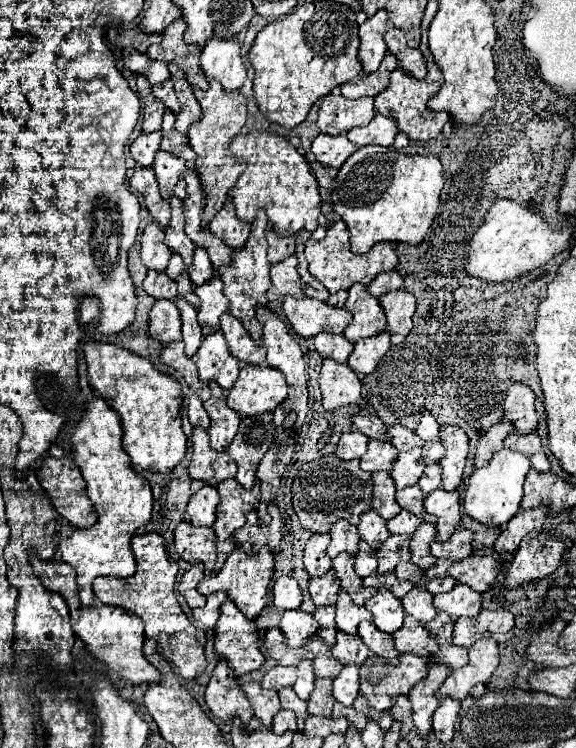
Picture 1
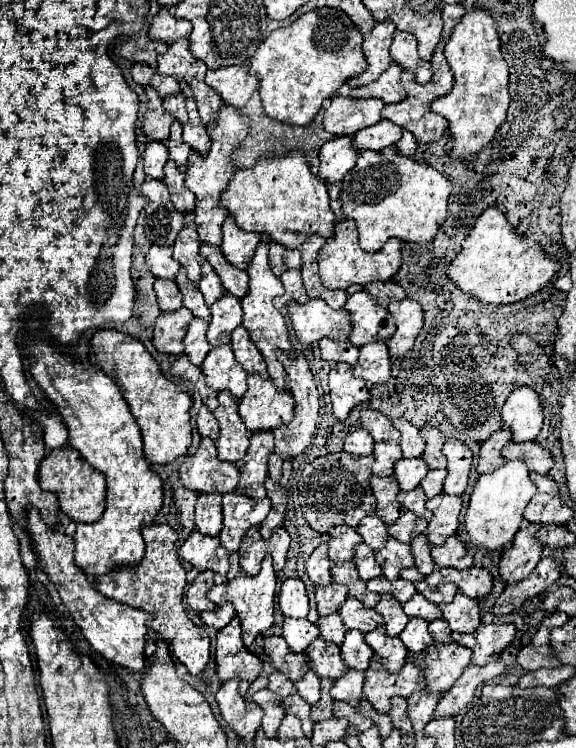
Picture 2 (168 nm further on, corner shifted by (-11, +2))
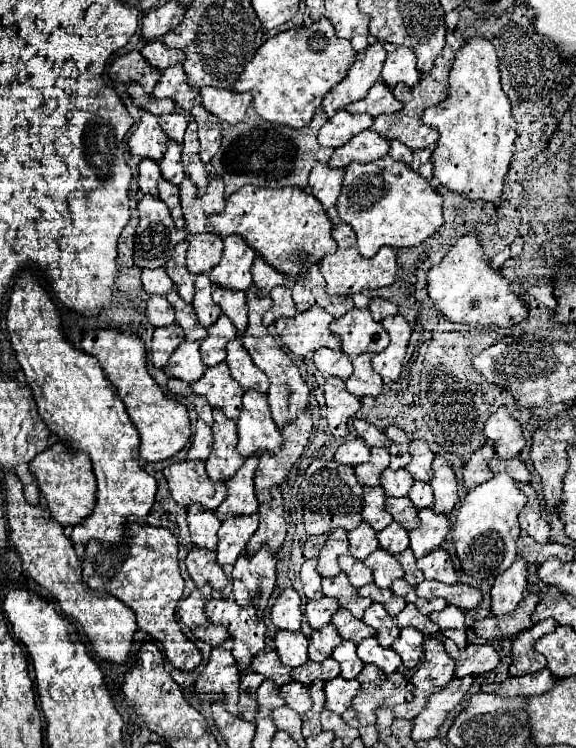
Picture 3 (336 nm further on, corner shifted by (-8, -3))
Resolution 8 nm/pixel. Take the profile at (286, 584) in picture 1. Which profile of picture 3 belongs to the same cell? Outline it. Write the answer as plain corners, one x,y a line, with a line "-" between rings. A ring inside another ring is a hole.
287,587
279,597
275,597
271,607
271,621
277,629
299,631
301,627
301,599
293,587

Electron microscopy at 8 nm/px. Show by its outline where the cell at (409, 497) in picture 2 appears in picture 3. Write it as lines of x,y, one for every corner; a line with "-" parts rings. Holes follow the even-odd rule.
389,497
385,501
385,511
391,513
393,521
397,521
401,527
409,531
417,527
417,509
413,509
413,503
409,501
409,497
401,497
401,499

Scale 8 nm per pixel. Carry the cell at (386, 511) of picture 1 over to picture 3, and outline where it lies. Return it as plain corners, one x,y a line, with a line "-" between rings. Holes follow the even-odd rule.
363,487
363,521
367,525
371,525
375,531
385,529
393,517
389,517
383,509
385,503
385,491
381,487

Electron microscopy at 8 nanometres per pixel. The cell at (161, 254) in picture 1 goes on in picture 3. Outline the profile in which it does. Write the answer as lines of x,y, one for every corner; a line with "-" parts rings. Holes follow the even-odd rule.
145,269
141,273
141,281
149,295
167,295
173,289
173,281
169,281
165,269

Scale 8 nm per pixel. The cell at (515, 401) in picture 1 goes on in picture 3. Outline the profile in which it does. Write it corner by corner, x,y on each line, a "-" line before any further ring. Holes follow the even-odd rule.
499,407
485,423
483,435
487,443
495,447
495,455
499,459
511,459
519,455
525,445
519,421
507,411
507,407

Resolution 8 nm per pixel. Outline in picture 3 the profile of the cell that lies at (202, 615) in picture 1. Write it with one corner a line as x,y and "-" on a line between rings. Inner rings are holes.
213,625
197,627
197,629
193,629
193,635
195,635
195,639
209,643
211,647
219,647
227,639
227,633
221,627
213,627

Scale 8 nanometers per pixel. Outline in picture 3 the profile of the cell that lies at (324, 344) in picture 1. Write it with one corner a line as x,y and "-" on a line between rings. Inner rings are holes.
317,349
313,353
315,367
323,373
323,377
339,377
347,379
353,373
351,359
343,351
329,351
329,349

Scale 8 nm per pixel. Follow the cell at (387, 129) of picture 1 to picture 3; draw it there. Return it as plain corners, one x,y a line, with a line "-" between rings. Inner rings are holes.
367,129
367,131
361,131
361,135
353,137
347,145
335,149
329,159
329,167
343,169
351,161
369,163
369,161
375,161
375,159
387,155
387,149
389,149
389,141
385,141
383,137
379,137
377,133

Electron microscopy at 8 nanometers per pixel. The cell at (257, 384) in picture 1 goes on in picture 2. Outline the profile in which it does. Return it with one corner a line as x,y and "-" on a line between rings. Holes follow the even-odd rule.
250,374
248,376
248,390
238,400
238,414
250,432
274,430
278,424
292,420
292,410
294,410
292,398
294,396
290,390
278,390
270,378
262,378
260,374

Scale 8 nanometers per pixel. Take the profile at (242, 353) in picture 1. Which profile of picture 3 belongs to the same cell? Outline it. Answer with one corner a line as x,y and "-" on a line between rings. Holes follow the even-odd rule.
239,339
229,341
227,345
227,359
225,359
231,377
243,387
243,391
253,389
259,393
267,393
271,381
269,377
265,377
265,373
251,361
249,353
245,351
245,347
241,345

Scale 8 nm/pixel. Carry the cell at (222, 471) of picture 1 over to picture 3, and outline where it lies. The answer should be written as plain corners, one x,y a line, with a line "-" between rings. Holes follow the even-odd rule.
205,461
173,463
163,473
169,493
177,505
189,507
199,503
205,509
217,509
225,499
225,485
221,481
209,481
205,473

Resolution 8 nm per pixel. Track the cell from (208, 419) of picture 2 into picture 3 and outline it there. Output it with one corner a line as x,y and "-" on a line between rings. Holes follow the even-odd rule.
201,419
197,421
195,425
195,437
193,437
193,443
187,451
187,459
191,461
205,461
211,453
211,447
213,447
213,435
211,435
211,427
205,425

